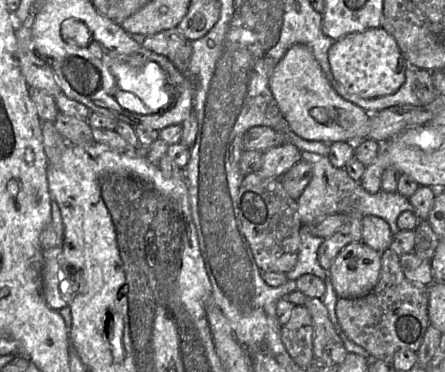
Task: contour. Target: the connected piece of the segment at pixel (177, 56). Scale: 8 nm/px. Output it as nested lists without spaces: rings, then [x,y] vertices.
[[[178,27],[145,37],[142,47],[165,56],[181,74],[188,74],[192,53],[191,41]]]

